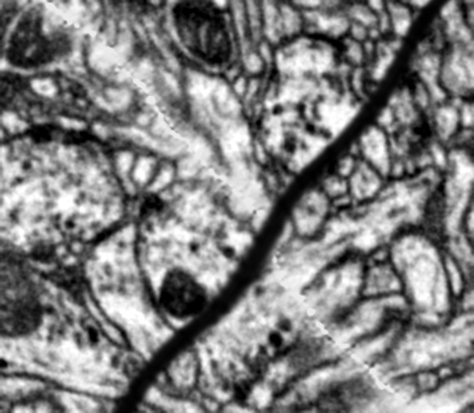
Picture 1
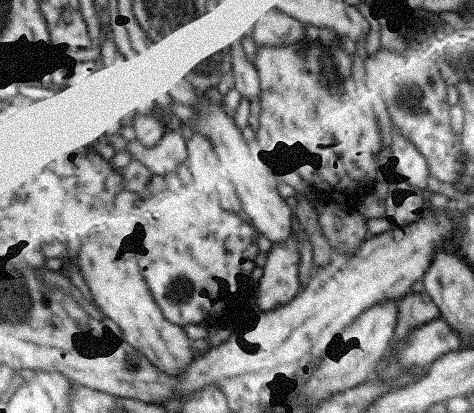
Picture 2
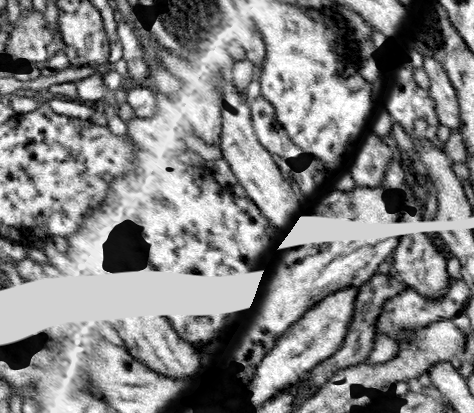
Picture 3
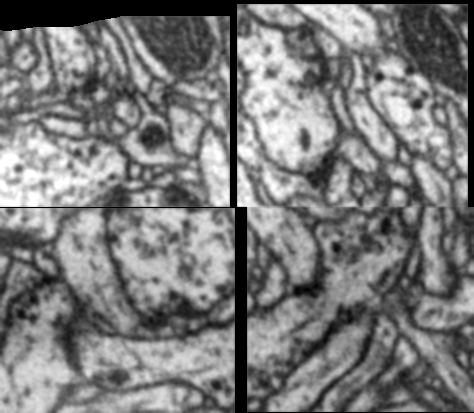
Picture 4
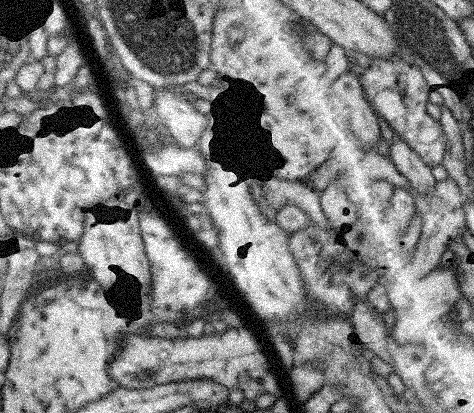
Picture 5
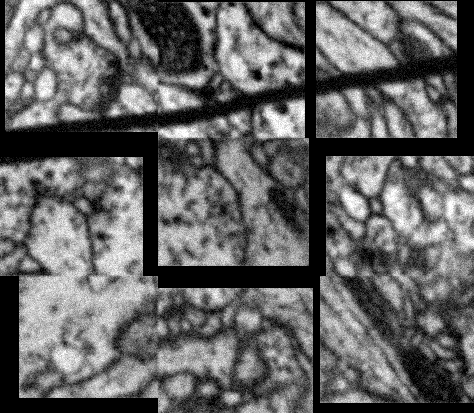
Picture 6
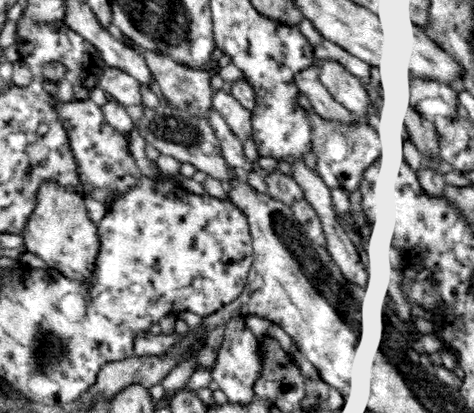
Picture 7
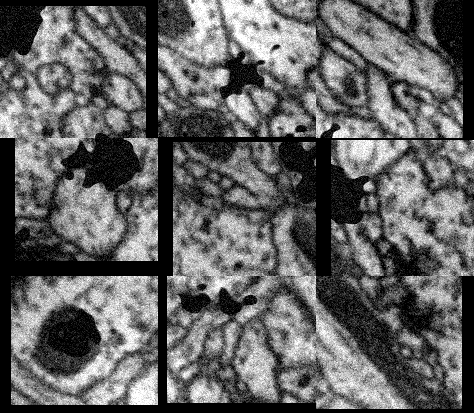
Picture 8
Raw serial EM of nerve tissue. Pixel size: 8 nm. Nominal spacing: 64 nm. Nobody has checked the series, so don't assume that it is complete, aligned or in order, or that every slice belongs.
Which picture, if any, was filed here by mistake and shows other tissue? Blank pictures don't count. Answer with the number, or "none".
none

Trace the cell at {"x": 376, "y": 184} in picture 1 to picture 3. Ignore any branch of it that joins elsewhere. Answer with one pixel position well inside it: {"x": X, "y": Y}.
{"x": 372, "y": 158}

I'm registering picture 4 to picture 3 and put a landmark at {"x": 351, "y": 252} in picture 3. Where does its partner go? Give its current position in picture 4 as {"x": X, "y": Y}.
{"x": 377, "y": 261}

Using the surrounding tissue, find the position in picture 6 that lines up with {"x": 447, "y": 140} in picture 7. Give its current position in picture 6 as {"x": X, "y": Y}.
{"x": 419, "y": 123}

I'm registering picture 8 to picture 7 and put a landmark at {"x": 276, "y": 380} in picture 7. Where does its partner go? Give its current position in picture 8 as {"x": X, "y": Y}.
{"x": 297, "y": 371}

